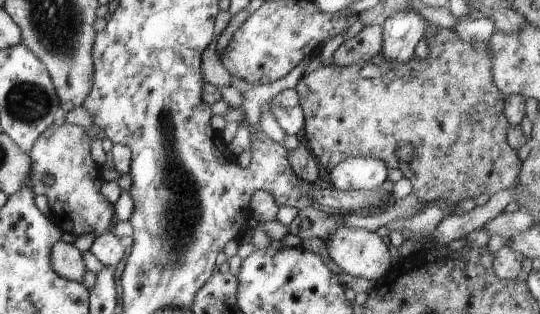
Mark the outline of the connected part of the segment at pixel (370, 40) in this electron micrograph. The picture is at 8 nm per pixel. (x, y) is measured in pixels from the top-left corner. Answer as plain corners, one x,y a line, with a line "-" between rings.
383,26
364,27
354,38
340,45
334,53
334,65
348,66
361,60
370,60
381,52
383,47

